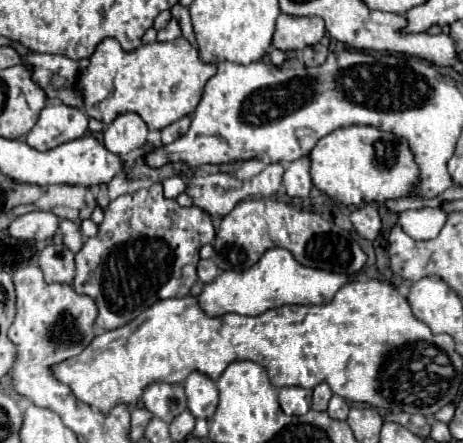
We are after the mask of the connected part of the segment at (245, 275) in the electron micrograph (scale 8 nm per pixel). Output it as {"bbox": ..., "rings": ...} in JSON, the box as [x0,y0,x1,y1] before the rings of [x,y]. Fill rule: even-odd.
{"bbox":[198,247,348,317],"rings":[[[282,247],[268,249],[262,259],[246,271],[222,271],[212,283],[202,285],[198,293],[198,303],[208,317],[222,317],[226,313],[238,315],[260,315],[268,309],[282,305],[316,305],[330,301],[332,295],[348,281],[346,275],[330,275],[328,271],[318,271],[302,267],[290,251]]]}

